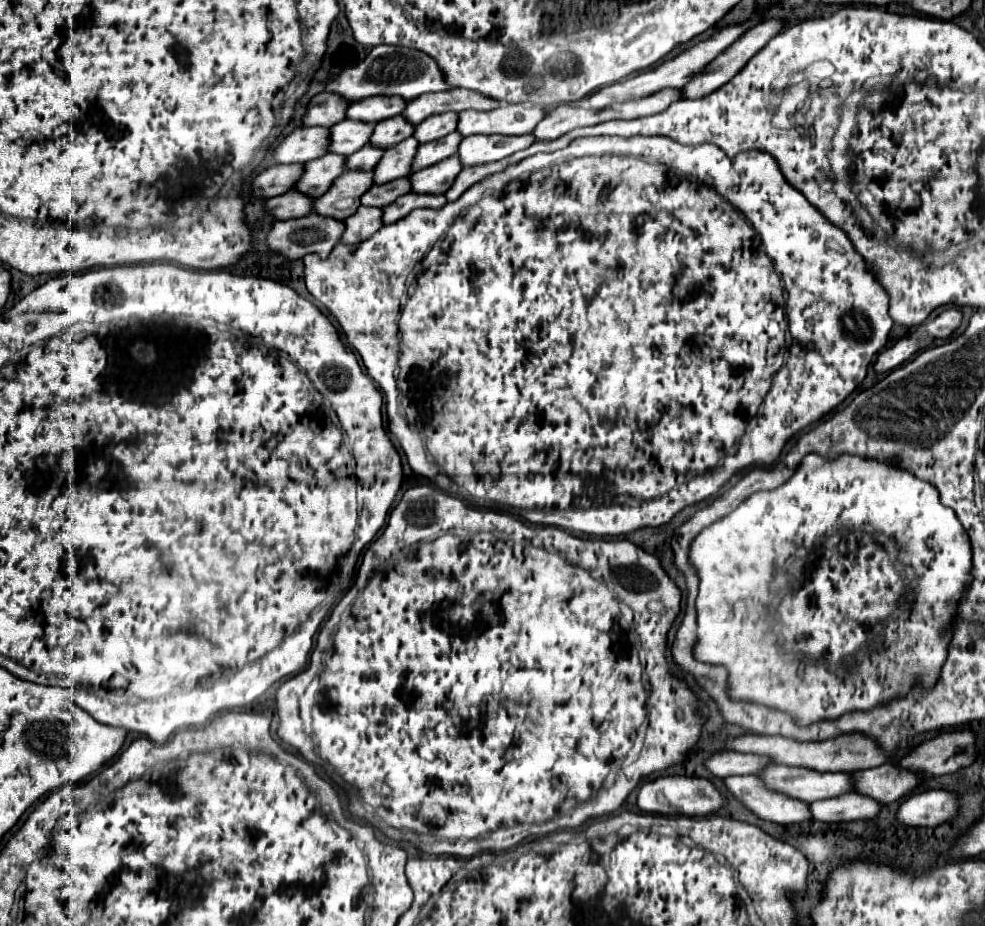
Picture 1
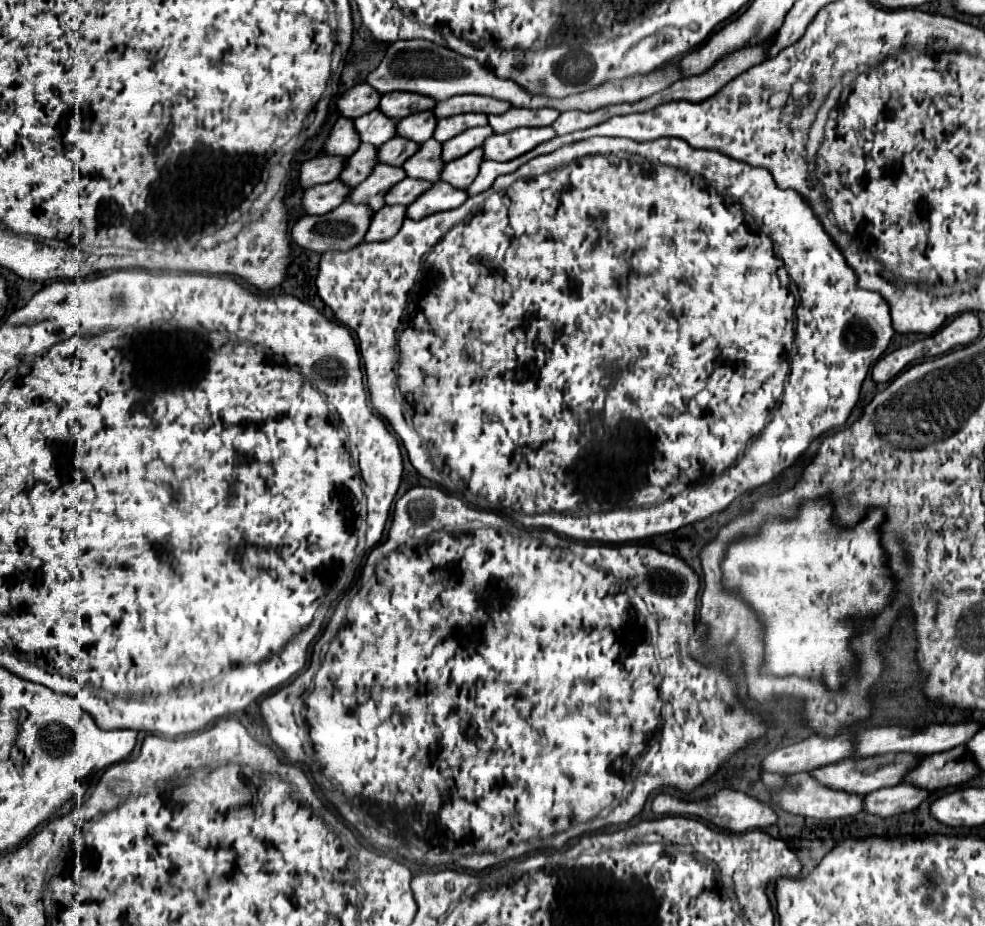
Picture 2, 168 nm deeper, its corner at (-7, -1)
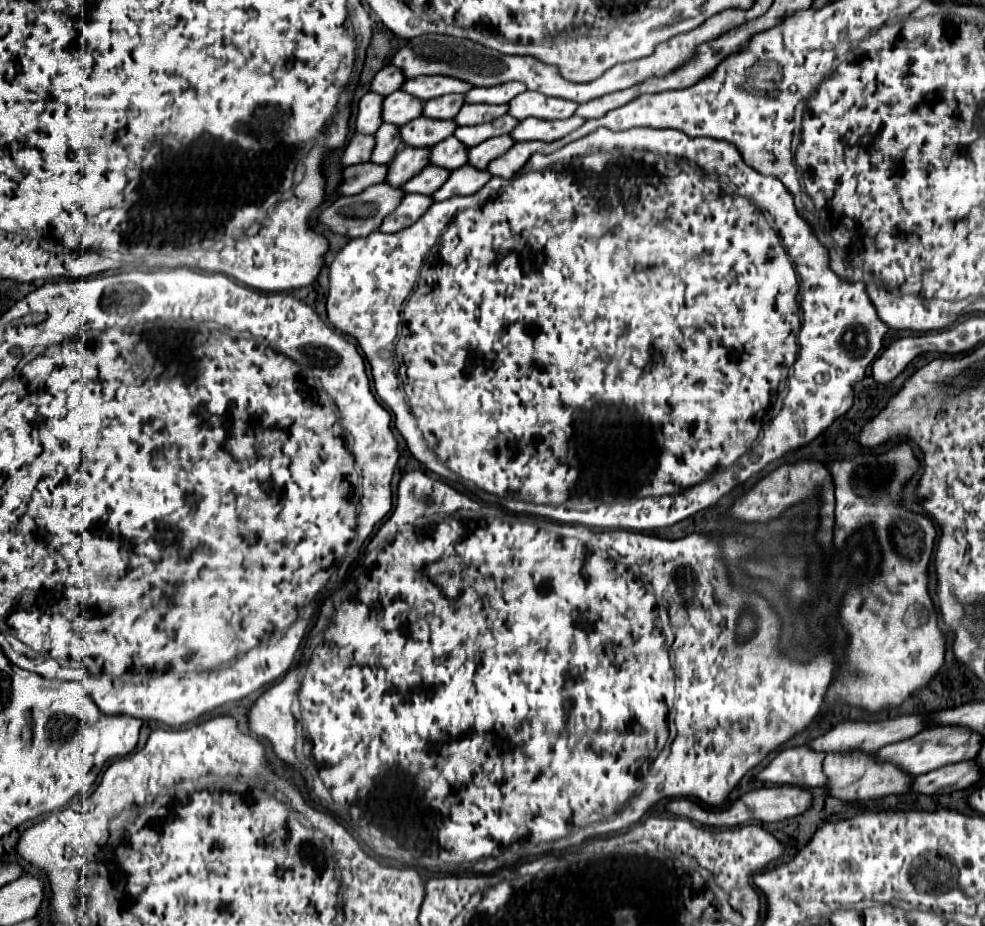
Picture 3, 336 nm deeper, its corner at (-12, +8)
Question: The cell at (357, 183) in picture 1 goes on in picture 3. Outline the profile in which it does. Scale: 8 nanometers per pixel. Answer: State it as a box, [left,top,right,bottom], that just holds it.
[384,147,428,187]

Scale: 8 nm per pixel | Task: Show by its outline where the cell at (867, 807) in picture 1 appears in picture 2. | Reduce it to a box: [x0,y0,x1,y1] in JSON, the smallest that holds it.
[865,782,931,818]

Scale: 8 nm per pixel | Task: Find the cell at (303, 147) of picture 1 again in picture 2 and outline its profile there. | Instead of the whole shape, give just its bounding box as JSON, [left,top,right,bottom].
[325,116,361,156]

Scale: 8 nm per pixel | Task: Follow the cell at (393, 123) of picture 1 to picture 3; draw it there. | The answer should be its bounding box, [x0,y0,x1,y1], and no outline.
[422,95,464,119]

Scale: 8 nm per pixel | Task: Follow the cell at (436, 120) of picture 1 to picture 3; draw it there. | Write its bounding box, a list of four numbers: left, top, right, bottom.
[454,105,508,125]

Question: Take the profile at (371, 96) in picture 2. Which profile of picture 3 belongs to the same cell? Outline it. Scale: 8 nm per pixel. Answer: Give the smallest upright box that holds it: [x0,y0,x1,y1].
[370,65,404,97]

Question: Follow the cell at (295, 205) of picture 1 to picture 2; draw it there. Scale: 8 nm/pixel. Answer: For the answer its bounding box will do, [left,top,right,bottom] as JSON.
[303,180,351,214]

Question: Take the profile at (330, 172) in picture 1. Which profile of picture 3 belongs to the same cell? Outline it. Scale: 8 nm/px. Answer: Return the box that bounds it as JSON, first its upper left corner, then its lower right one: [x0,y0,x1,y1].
[370,123,402,165]

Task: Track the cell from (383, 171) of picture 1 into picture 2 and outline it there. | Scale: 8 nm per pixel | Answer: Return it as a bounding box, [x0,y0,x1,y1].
[403,138,445,182]

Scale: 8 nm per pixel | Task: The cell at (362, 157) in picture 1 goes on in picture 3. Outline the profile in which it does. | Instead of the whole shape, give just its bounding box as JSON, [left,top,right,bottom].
[400,117,456,147]

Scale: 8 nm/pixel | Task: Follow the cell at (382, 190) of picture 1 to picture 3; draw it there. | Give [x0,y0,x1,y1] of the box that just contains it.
[402,165,450,195]

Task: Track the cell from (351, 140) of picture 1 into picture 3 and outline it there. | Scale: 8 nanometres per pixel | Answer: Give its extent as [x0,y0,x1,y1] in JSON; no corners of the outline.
[382,91,422,127]

